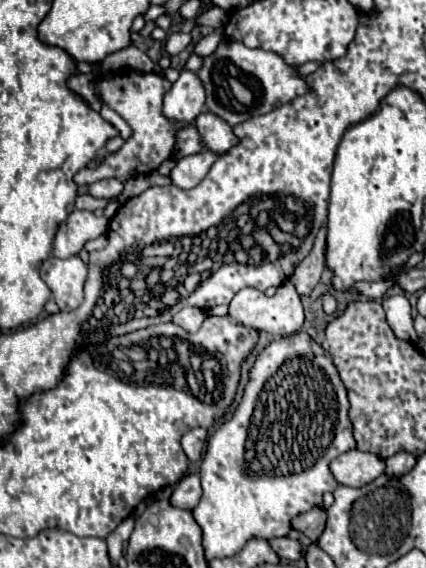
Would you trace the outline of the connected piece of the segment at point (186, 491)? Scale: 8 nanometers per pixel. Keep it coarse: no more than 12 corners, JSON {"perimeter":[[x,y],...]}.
{"perimeter":[[184,476],[176,484],[170,502],[192,510],[202,496],[200,478]]}

